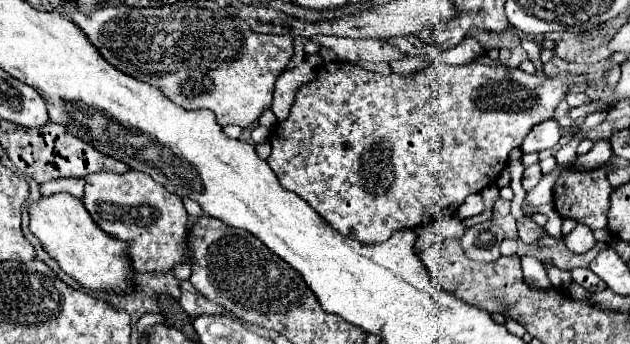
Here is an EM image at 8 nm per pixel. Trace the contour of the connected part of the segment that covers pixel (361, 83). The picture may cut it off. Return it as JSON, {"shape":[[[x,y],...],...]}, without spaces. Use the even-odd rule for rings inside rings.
{"shape":[[[340,60],[328,62],[328,64],[322,64],[320,68],[316,68],[316,80],[312,84],[298,88],[296,100],[290,108],[290,116],[284,122],[276,122],[274,130],[270,132],[272,152],[266,162],[274,170],[280,184],[286,190],[292,190],[298,196],[302,196],[312,208],[318,208],[320,216],[324,216],[324,220],[332,228],[336,228],[344,236],[350,236],[350,238],[366,242],[366,244],[384,242],[398,230],[416,228],[422,224],[434,224],[446,216],[454,216],[466,196],[480,192],[488,184],[496,184],[498,176],[502,174],[502,170],[508,164],[508,154],[514,148],[522,146],[522,142],[524,142],[526,134],[532,130],[532,126],[554,116],[556,108],[566,98],[570,86],[586,84],[586,82],[590,82],[590,78],[586,78],[582,74],[572,74],[572,72],[564,72],[564,74],[556,74],[556,76],[546,76],[546,74],[538,76],[538,74],[526,74],[520,68],[488,66],[488,64],[478,64],[478,62],[468,62],[462,66],[448,66],[444,62],[438,62],[438,64],[426,66],[424,70],[416,72],[412,76],[400,76],[400,74],[382,76],[376,72],[368,72],[368,70],[360,68],[358,64],[340,62]]]}

